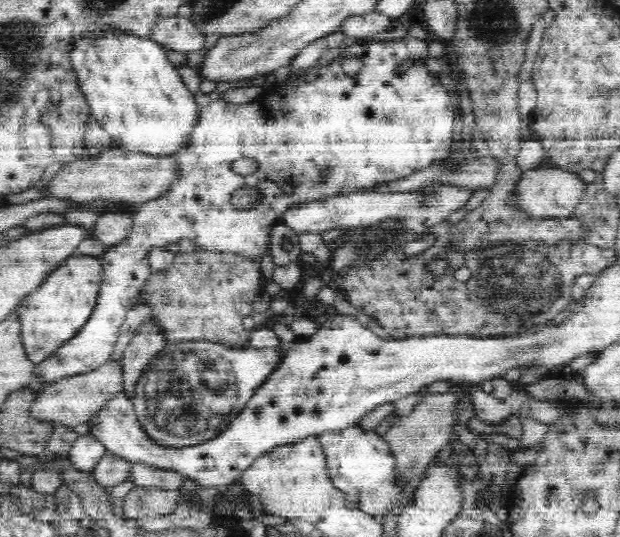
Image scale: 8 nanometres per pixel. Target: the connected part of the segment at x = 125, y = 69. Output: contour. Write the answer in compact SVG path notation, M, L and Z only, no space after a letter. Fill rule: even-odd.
M114 32L93 43L84 40L78 44L72 52L72 63L80 74L80 85L90 105L92 117L112 136L115 149L162 159L177 156L191 148L193 132L200 122L200 106L194 92L184 84L178 67L167 57L165 47L147 38Z

